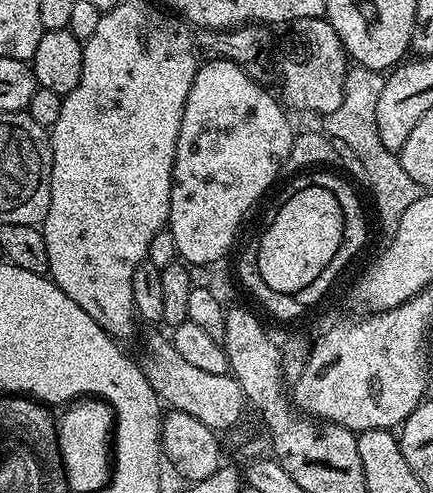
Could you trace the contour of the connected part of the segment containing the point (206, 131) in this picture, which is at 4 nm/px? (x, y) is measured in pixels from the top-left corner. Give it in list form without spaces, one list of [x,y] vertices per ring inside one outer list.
[[[208,59],[205,65],[203,62],[197,68],[190,95],[186,95],[176,140],[167,228],[174,235],[177,254],[189,266],[209,266],[215,261],[225,260],[257,193],[268,185],[272,174],[281,173],[290,155],[294,128],[288,122],[285,106],[279,100],[276,102],[248,73],[251,72],[245,66],[234,61]]]

